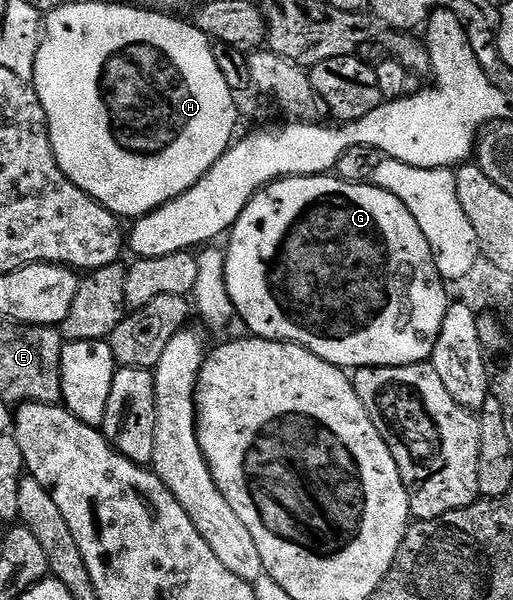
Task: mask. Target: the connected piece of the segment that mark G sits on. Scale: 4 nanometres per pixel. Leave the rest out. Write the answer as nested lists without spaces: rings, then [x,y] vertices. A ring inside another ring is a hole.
[[[334,174],[297,175],[276,179],[268,183],[262,191],[255,194],[247,208],[239,215],[239,220],[229,232],[225,252],[225,281],[228,283],[228,296],[235,306],[235,314],[248,327],[252,336],[260,339],[278,339],[288,343],[296,343],[321,357],[326,363],[344,369],[360,367],[404,367],[414,363],[428,362],[437,345],[437,337],[441,333],[443,323],[447,319],[449,298],[448,284],[443,279],[434,263],[434,255],[429,247],[421,227],[417,225],[413,214],[394,196],[383,188],[371,183],[347,183]]]

